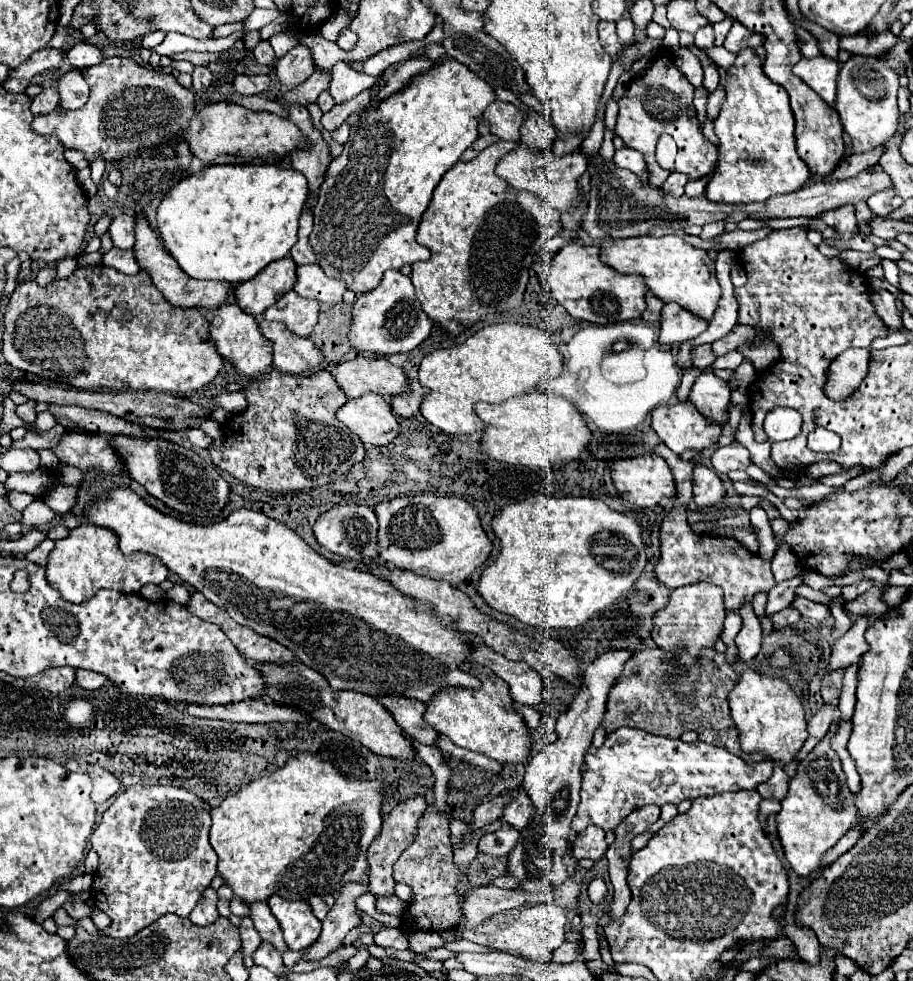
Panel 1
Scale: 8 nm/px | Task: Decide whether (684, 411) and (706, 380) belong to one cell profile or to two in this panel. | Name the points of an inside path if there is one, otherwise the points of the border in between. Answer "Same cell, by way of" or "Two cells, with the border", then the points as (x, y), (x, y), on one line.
Two cells, with the border (689, 399), (704, 418), (707, 418), (713, 424), (718, 423), (725, 427)

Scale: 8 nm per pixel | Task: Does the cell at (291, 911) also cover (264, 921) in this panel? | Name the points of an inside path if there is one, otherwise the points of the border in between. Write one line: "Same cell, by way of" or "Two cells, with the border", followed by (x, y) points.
Two cells, with the border (267, 902), (272, 914), (279, 922), (284, 942), (286, 942), (290, 950)

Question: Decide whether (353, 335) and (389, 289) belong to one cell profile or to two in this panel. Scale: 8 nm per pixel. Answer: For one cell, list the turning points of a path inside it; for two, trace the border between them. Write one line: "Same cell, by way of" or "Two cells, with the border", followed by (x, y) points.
Same cell, by way of (374, 312)

